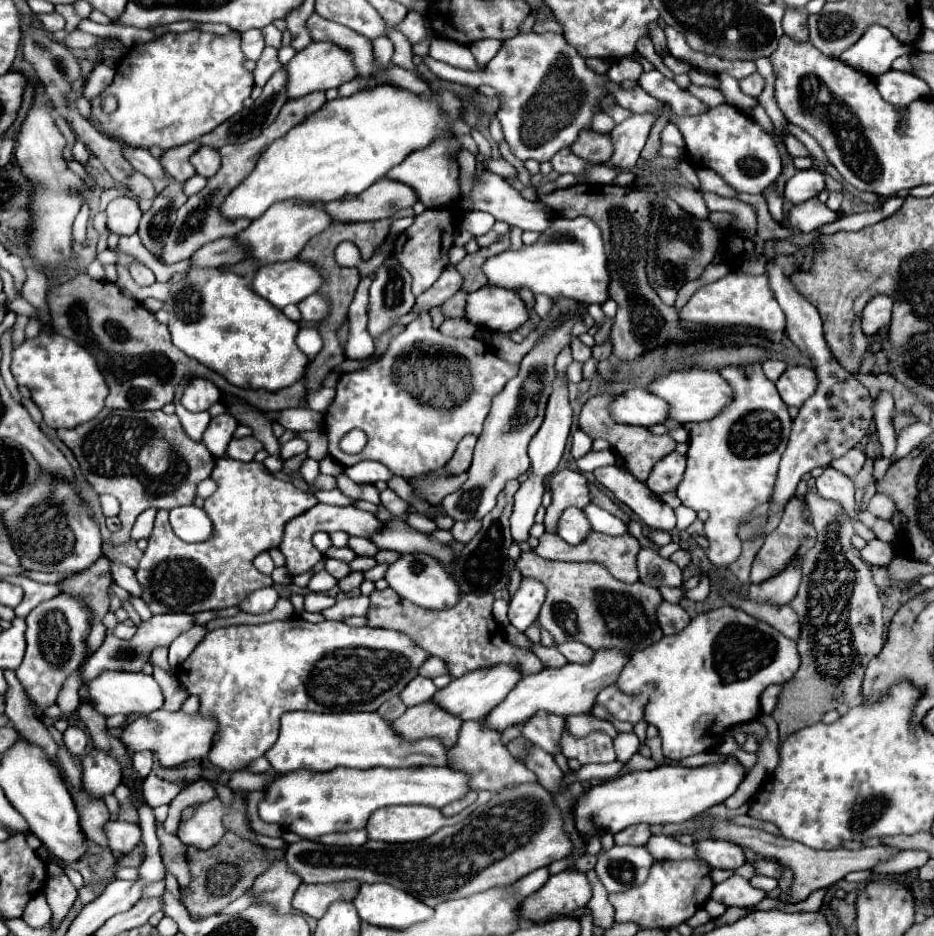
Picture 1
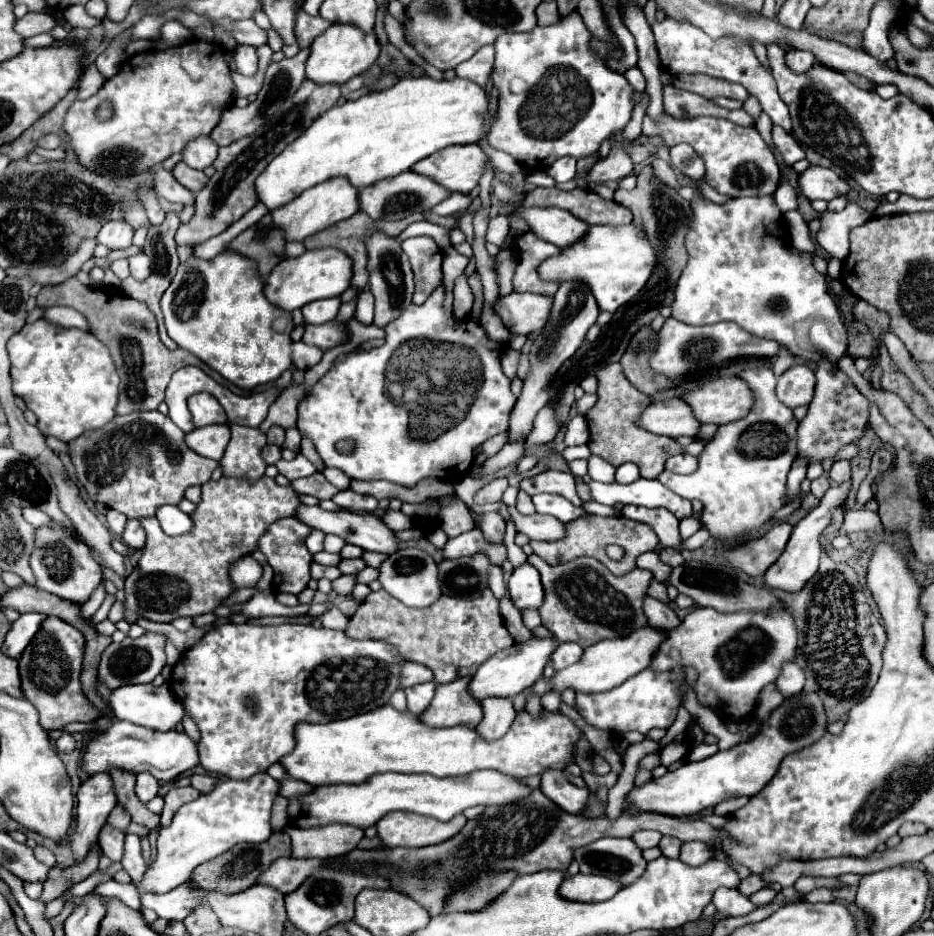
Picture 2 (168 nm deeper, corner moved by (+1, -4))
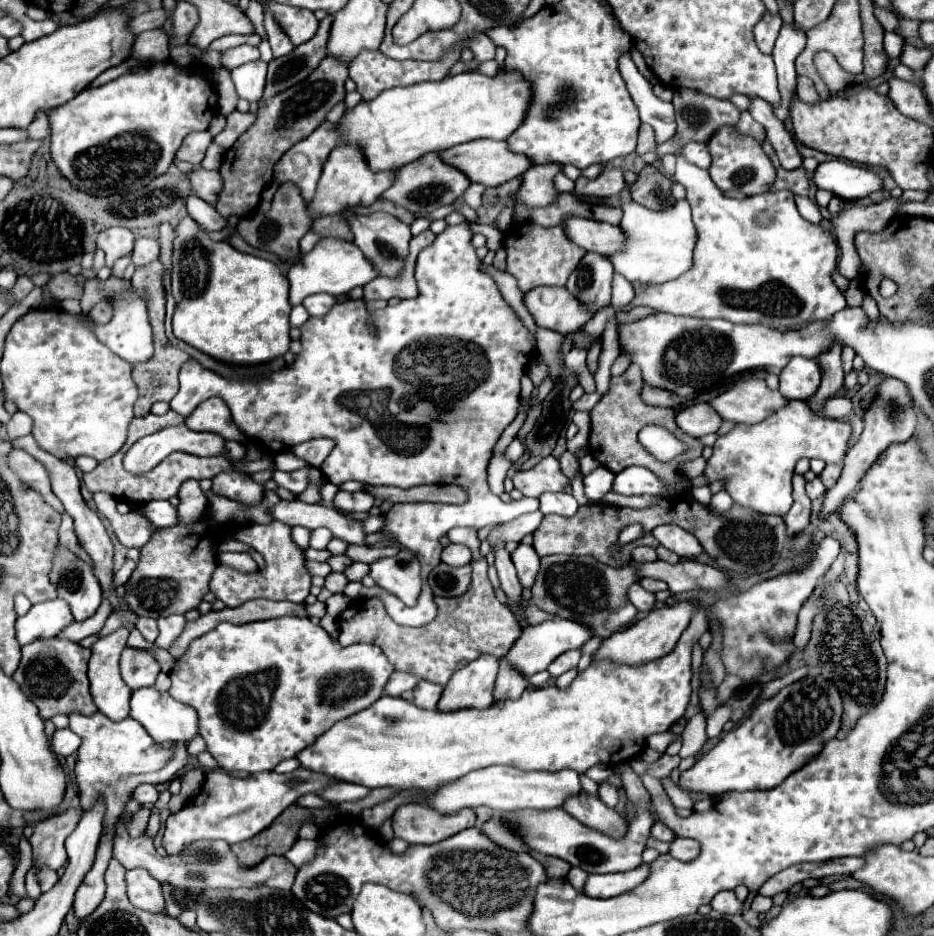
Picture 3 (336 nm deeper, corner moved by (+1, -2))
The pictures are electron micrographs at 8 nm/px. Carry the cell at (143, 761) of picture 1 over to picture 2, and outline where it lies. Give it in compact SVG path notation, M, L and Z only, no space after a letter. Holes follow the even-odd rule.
M142 771L136 775L136 795L148 803L150 799L154 799L158 795L158 789L160 789L160 783L148 773L148 771Z

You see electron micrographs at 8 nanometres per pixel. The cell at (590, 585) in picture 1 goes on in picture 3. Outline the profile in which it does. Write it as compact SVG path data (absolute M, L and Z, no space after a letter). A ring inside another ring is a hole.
M548 555L540 559L540 571L532 587L532 603L554 617L574 619L594 627L596 637L610 637L620 627L632 623L638 615L634 605L626 599L626 587L636 583L634 567L614 569L598 563L594 557L578 555Z

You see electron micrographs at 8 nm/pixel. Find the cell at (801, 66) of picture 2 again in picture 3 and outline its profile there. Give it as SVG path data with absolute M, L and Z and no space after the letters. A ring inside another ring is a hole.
M798 77L798 99L804 103L818 103L820 97L814 89L814 83L808 77Z

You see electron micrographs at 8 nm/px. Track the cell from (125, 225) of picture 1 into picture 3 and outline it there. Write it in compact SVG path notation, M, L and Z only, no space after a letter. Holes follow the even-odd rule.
M110 227L98 235L98 247L106 255L106 265L112 267L116 259L132 253L134 233L126 227Z

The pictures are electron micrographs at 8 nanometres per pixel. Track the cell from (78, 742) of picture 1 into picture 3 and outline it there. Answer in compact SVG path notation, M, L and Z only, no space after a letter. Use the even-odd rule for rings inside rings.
M58 729L54 731L52 735L52 751L56 755L62 755L62 757L70 757L72 753L78 751L80 747L80 737L76 733L72 733L70 729Z

